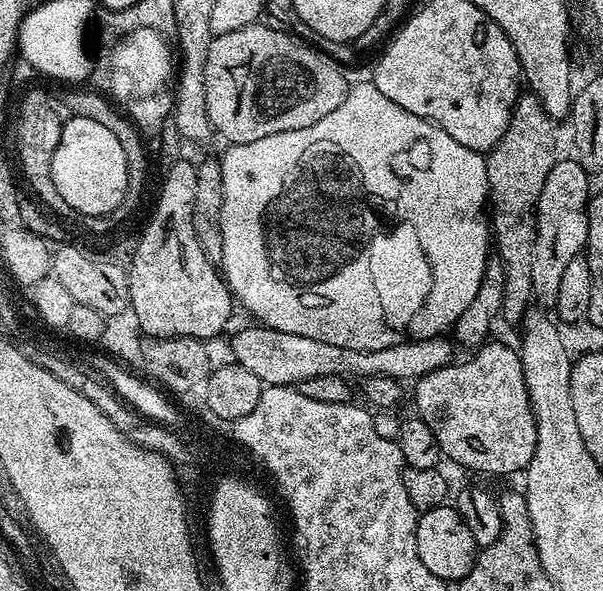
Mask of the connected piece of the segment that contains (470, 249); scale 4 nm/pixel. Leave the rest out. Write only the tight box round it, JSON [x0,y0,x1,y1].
[218,83,490,350]

